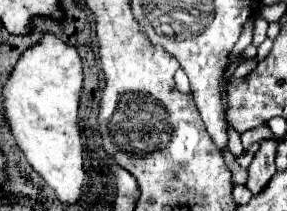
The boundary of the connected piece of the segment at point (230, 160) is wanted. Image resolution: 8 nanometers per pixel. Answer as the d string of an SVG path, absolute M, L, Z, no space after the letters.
M228 149L224 150L223 157L229 170L232 172L232 184L245 184L248 176L247 170L244 170L239 166L236 159L233 158L234 156Z

